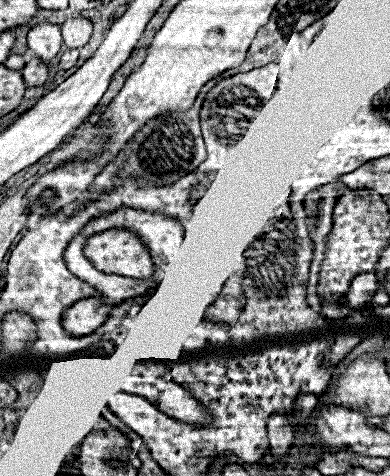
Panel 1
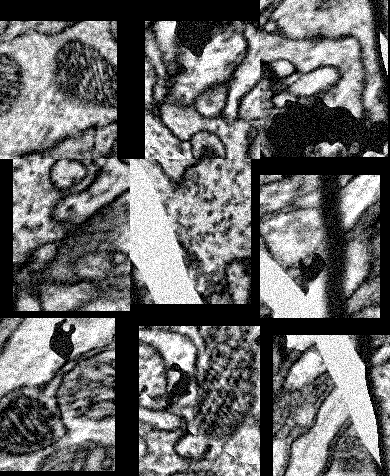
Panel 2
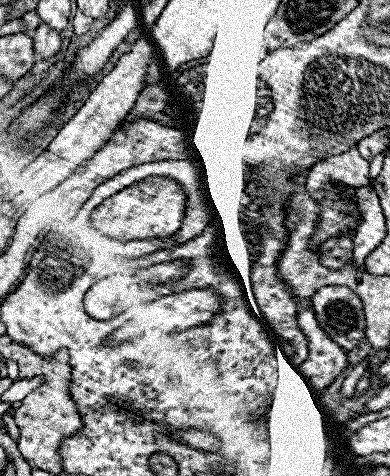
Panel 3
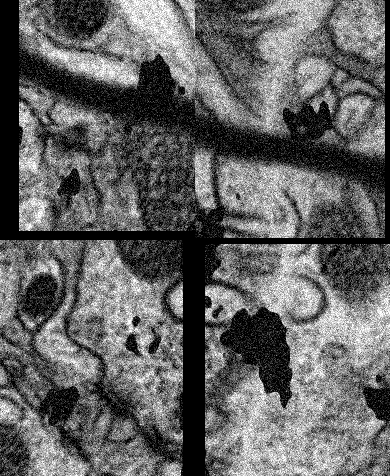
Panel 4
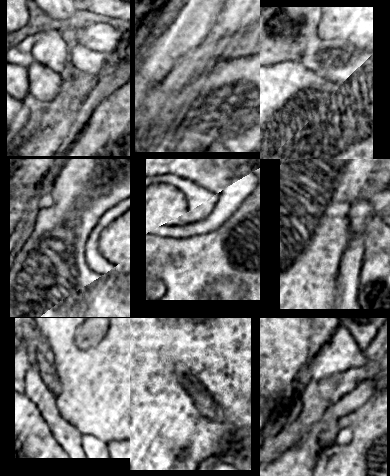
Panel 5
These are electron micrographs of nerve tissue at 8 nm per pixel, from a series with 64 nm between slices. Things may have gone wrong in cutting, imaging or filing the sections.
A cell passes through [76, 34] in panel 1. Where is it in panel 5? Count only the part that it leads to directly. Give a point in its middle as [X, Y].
[102, 38]

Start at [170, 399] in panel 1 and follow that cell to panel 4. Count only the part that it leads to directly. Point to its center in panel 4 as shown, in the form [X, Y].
[209, 418]

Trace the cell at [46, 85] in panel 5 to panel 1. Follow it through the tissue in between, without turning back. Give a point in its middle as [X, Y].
[36, 73]

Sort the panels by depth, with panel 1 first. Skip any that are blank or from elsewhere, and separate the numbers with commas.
1, 2, 3, 4, 5

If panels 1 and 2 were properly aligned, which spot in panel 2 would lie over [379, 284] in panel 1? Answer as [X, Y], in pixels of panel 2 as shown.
[231, 102]

